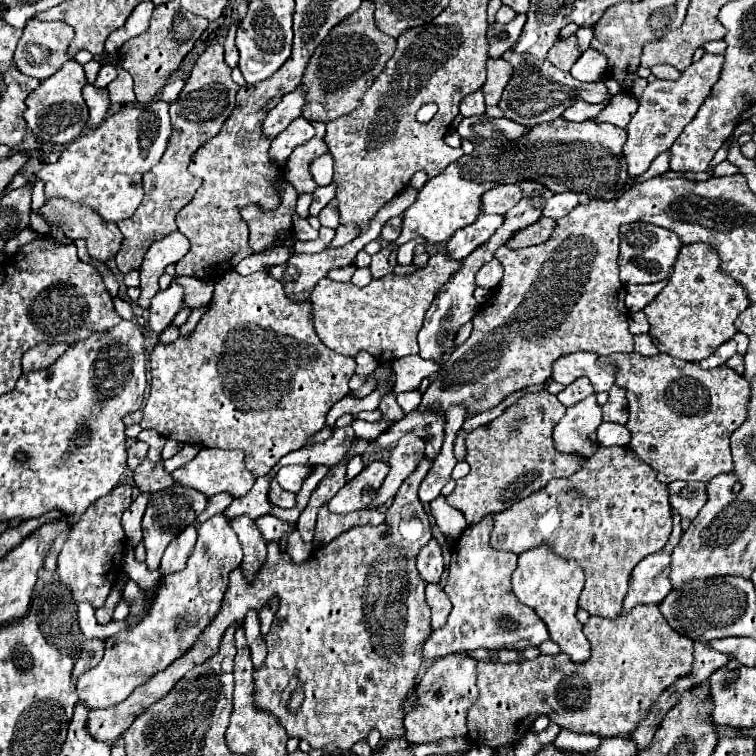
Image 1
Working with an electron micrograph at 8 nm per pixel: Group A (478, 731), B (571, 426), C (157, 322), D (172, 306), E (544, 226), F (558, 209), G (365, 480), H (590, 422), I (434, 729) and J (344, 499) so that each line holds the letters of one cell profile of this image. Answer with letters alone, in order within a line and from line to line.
A
B H
C D
E
F
G J
I

